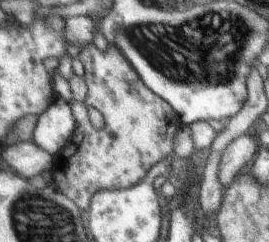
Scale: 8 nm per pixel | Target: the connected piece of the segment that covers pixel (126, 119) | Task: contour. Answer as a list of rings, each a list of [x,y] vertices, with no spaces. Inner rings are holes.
[[[88,43],[78,59],[85,69],[88,99],[86,103],[70,103],[77,128],[72,141],[58,155],[58,161],[53,162],[50,174],[56,191],[86,212],[98,192],[128,189],[140,183],[164,157],[174,155],[176,135],[184,123],[170,103],[148,89],[117,45],[109,44],[104,52]],[[90,109],[101,113],[105,122],[101,129],[90,121]]]

